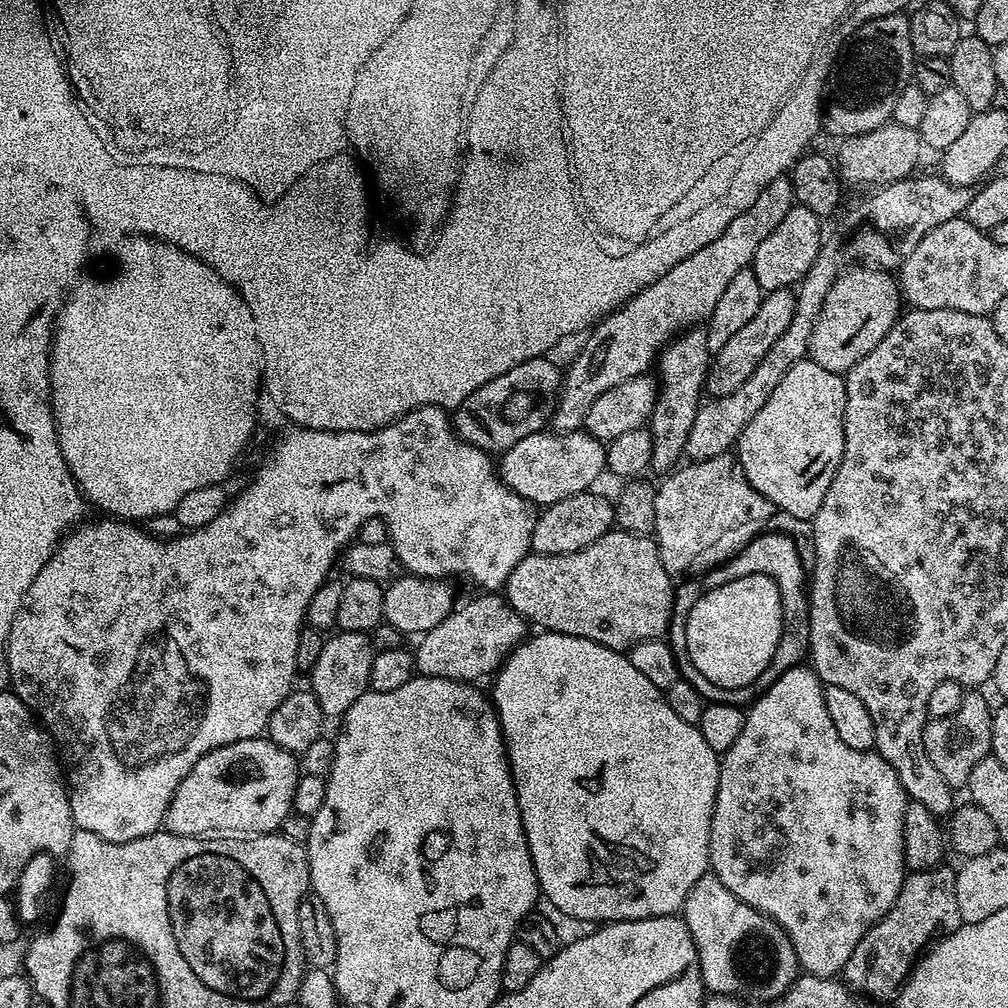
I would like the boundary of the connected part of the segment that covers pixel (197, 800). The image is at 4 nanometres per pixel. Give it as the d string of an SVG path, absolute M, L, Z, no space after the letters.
M267 738L239 740L215 748L210 750L210 754L194 762L194 770L190 770L190 774L186 774L186 778L182 778L182 782L174 790L174 798L164 815L163 827L176 836L275 833L292 812L294 790L301 775L297 757Z

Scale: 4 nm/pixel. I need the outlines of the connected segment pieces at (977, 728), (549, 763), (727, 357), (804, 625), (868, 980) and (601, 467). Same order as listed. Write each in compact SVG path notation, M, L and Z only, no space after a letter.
M969 691L962 698L962 704L958 706L958 710L954 710L954 714L946 714L946 718L929 719L924 726L923 755L930 762L934 762L934 770L938 770L938 774L942 774L942 778L946 778L946 782L954 790L963 789L967 785L970 770L974 770L974 766L978 766L978 762L982 762L982 758L986 758L992 751L992 714L994 708L993 705L988 705L976 692L979 691Z
M543 630L535 634L537 636L529 635L521 640L508 653L491 681L490 699L496 709L496 717L500 719L500 730L504 733L504 747L508 749L508 764L512 768L528 853L534 862L536 881L540 884L543 899L554 902L562 914L597 922L641 920L679 913L698 878L705 876L710 868L710 822L718 794L721 757L706 746L706 738L702 738L697 725L682 722L682 718L670 710L662 689L649 682L636 667L630 666L625 653L590 642L590 638Z
M786 288L772 291L763 297L754 318L749 320L734 336L730 336L729 341L722 347L722 350L713 355L708 376L705 380L705 393L709 397L732 394L734 390L737 390L742 383L748 380L748 377L758 367L758 363L767 354L770 347L790 326L795 312L795 302L795 293Z
M765 530L751 540L742 550L738 550L725 564L717 563L709 572L703 573L699 577L700 588L707 590L717 588L726 582L734 582L743 576L754 576L763 578L765 581L776 583L776 592L780 595L780 641L776 644L776 649L771 649L767 657L762 674L754 678L747 688L726 688L723 689L722 696L728 702L744 702L749 699L748 694L759 694L765 692L786 670L799 668L805 663L809 655L810 646L810 610L808 602L810 599L809 589L806 587L806 564L800 557L800 548L788 536L783 536L780 532Z
M944 867L908 872L894 906L890 906L888 913L874 926L870 926L866 934L862 934L862 942L854 946L854 954L850 954L850 962L846 962L842 973L843 983L853 992L873 1001L895 1001L925 949L960 927L962 921L958 914L957 869Z
M585 430L535 432L501 455L498 475L508 488L524 497L527 503L545 508L574 494L589 491L607 469L605 450L606 446Z

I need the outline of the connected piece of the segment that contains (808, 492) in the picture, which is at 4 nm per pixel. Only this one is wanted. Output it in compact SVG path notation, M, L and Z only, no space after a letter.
M805 358L790 366L766 404L750 419L734 445L734 452L750 486L761 492L771 502L773 509L780 511L781 508L786 515L804 522L811 521L815 516L818 506L822 506L822 498L826 498L826 490L830 490L830 482L842 458L845 410L844 376L822 370L818 362Z

